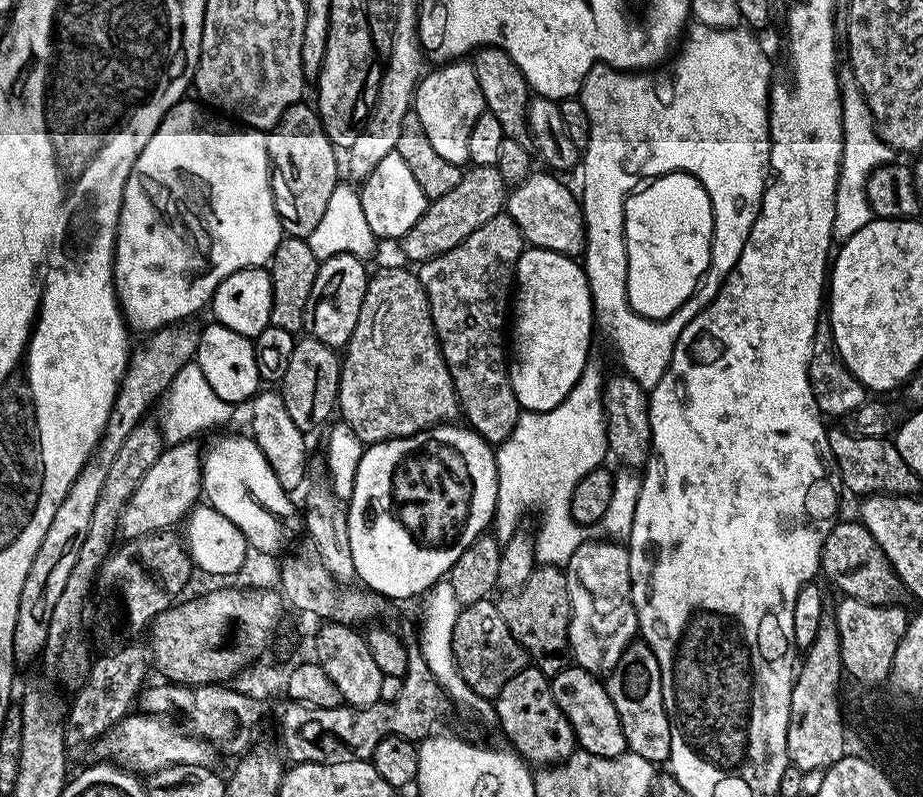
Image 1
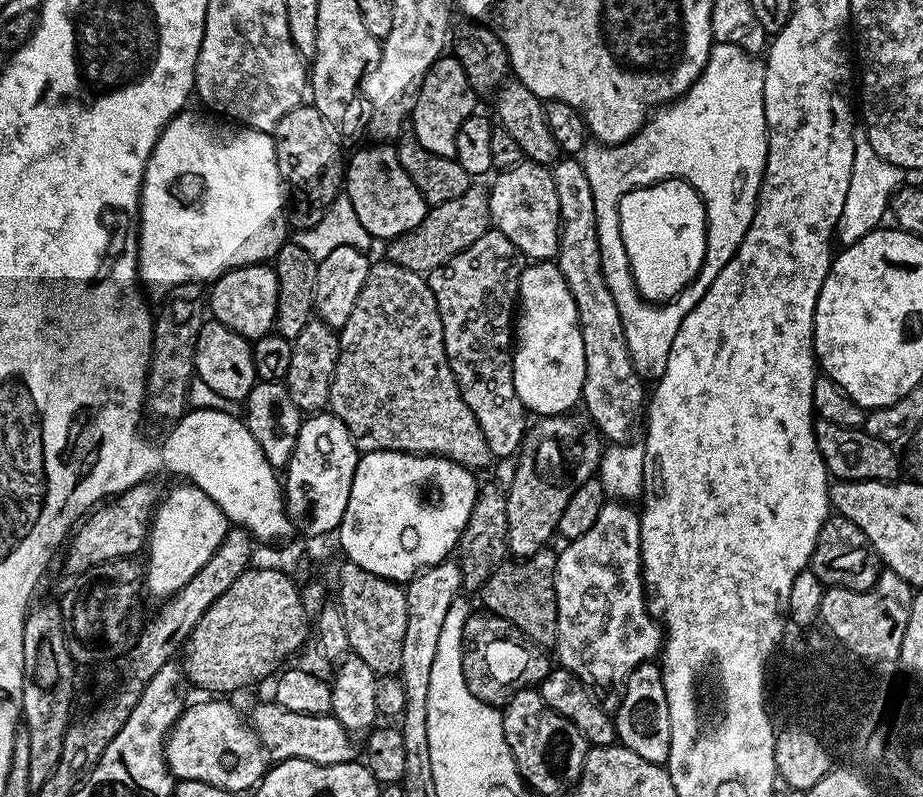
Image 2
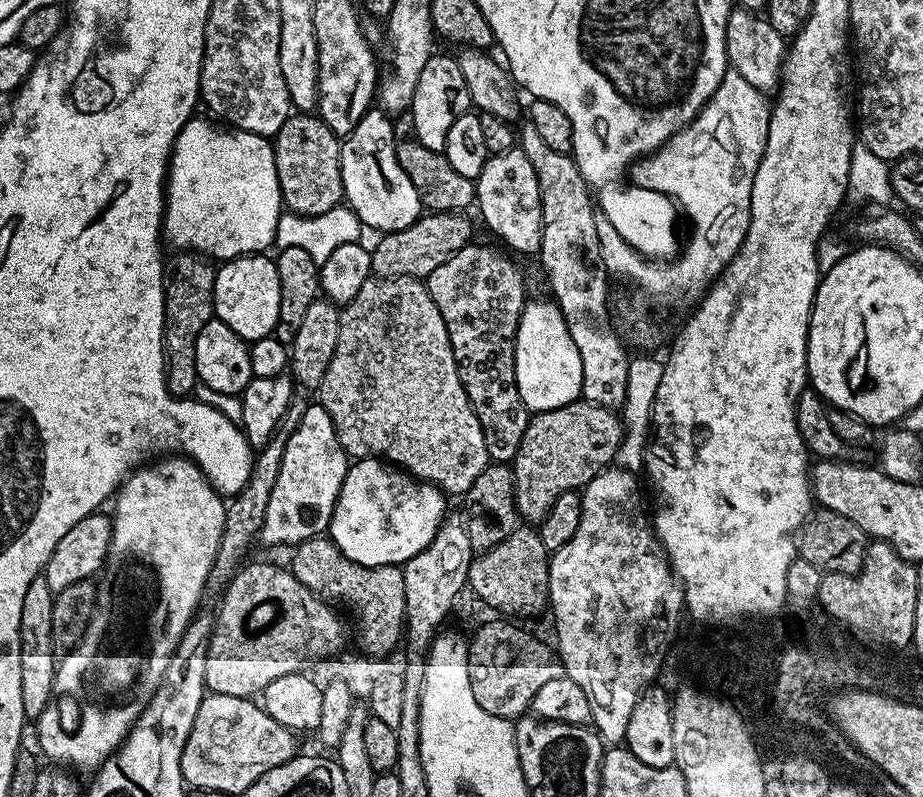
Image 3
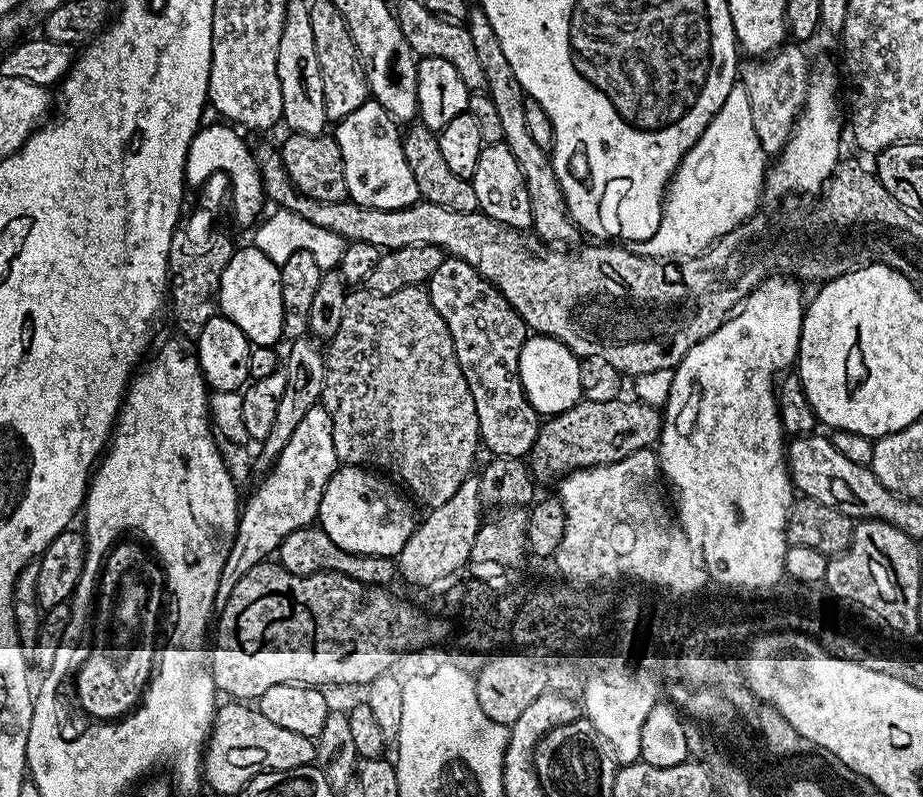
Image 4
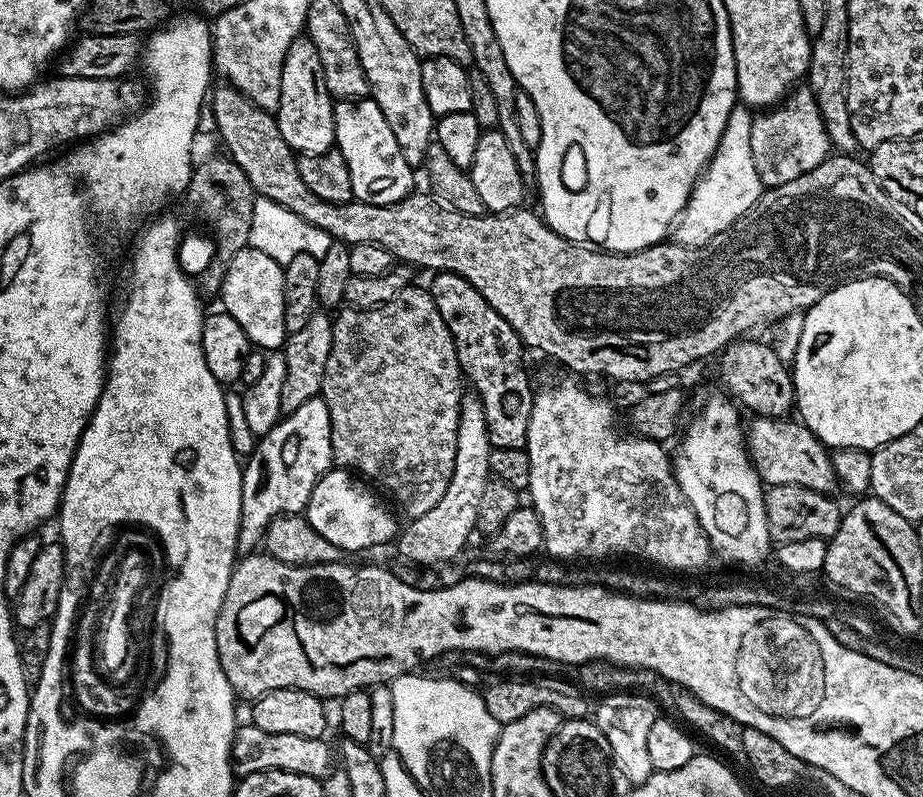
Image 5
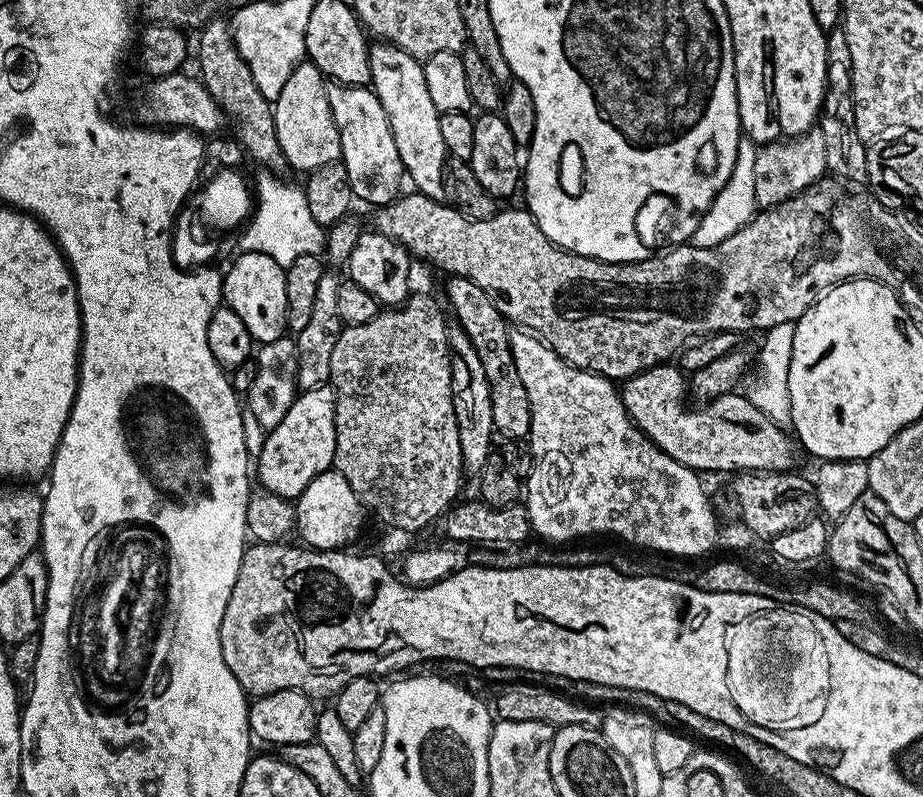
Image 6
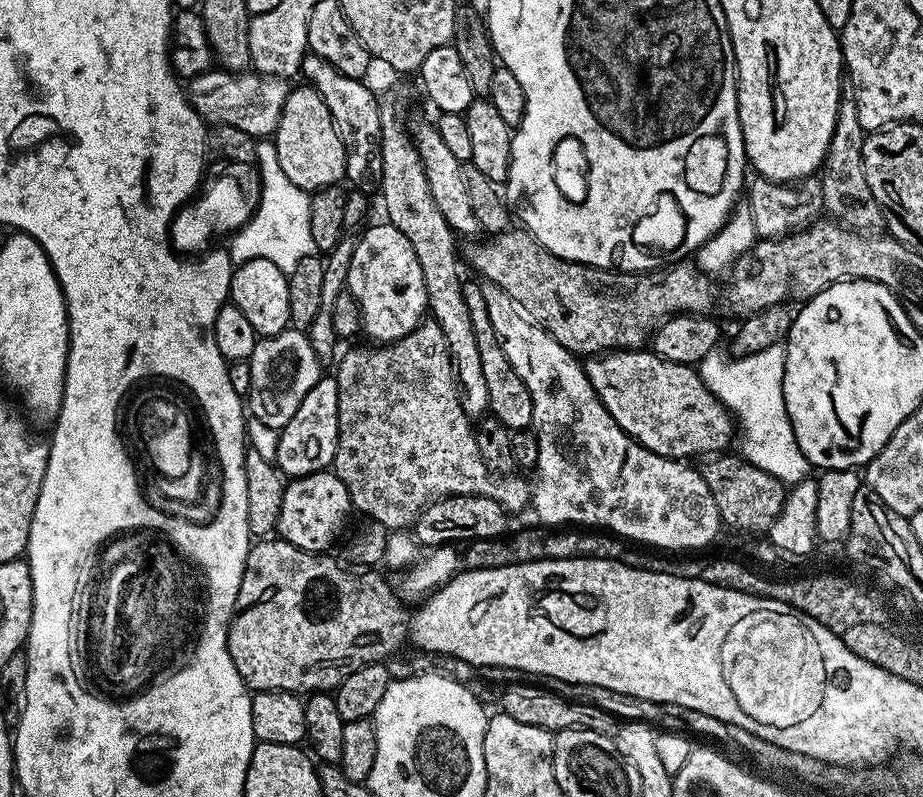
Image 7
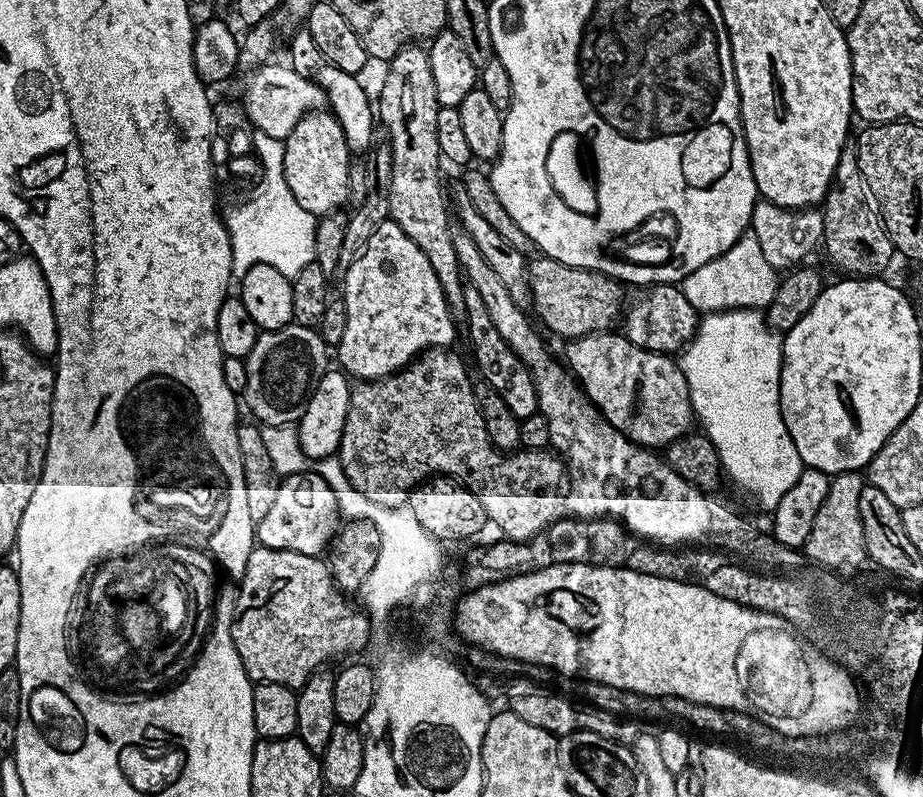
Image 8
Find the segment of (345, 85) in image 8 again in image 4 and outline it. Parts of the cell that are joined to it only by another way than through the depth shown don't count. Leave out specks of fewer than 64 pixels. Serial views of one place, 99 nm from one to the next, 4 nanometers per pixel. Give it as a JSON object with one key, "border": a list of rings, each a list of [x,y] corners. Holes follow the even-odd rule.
{"border":[[[369,98],[354,114],[346,114],[346,118],[339,120],[335,128],[346,170],[349,200],[363,208],[378,210],[409,208],[420,200],[418,182],[414,182],[414,174],[410,174],[410,166],[406,166],[401,129],[396,129],[399,128],[397,121],[377,100]]]}

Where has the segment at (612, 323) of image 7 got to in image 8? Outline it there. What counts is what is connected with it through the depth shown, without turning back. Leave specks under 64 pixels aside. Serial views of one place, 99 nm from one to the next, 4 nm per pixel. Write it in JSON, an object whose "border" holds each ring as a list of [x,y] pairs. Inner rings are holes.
{"border":[[[540,254],[537,255],[537,260],[534,259],[529,263],[528,266],[528,290],[530,293],[530,304],[531,307],[536,307],[536,312],[540,315],[540,320],[553,332],[556,336],[564,336],[563,338],[575,338],[577,336],[588,336],[592,332],[607,332],[613,327],[612,323],[621,319],[622,313],[626,308],[626,300],[624,304],[624,291],[626,291],[625,285],[621,281],[613,280],[611,276],[604,276],[600,272],[591,272],[585,268],[571,268],[566,266],[562,262],[552,260],[548,256]]]}

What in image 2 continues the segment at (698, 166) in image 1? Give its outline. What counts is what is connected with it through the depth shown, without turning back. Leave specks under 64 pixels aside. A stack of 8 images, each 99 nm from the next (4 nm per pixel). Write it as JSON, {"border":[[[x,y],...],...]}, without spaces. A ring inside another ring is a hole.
{"border":[[[713,43],[706,66],[700,77],[690,86],[690,90],[679,100],[665,104],[653,111],[627,140],[604,143],[592,142],[582,153],[582,163],[586,178],[590,178],[590,190],[594,190],[594,210],[598,246],[602,258],[602,270],[610,294],[614,294],[614,306],[622,318],[628,349],[632,355],[632,365],[641,377],[658,378],[666,370],[670,358],[670,346],[674,346],[674,334],[682,326],[682,318],[694,310],[694,306],[706,294],[710,282],[720,273],[720,268],[730,262],[738,250],[746,230],[751,226],[756,213],[756,199],[760,193],[760,183],[764,177],[764,167],[768,157],[768,127],[764,109],[764,64],[753,53],[742,50],[733,44]],[[661,180],[685,180],[707,203],[708,228],[705,230],[705,260],[698,274],[678,294],[669,300],[647,297],[634,278],[632,267],[628,265],[628,255],[623,248],[619,230],[619,199],[627,189],[656,184]]]}

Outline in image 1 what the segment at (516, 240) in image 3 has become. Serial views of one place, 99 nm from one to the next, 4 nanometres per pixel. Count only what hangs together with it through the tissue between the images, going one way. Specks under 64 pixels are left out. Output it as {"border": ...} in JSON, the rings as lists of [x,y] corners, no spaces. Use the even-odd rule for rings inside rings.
{"border":[[[534,170],[506,196],[506,214],[518,226],[531,247],[554,250],[563,256],[579,257],[586,247],[584,210],[581,201],[551,171]]]}

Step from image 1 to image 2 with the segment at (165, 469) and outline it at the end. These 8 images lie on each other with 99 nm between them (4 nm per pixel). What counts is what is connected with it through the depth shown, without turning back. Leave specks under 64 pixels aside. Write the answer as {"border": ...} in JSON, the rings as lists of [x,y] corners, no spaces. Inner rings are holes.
{"border":[[[152,482],[135,484],[119,496],[101,503],[95,510],[87,513],[88,521],[75,529],[68,553],[64,556],[64,568],[71,574],[90,570],[94,564],[104,564],[108,560],[132,558],[136,551],[145,547],[148,529],[152,522],[152,513],[156,511],[158,492]],[[81,527],[81,528],[80,528]],[[80,528],[80,529],[79,529]],[[76,536],[76,537],[75,537]],[[72,542],[72,545],[70,545]]]}

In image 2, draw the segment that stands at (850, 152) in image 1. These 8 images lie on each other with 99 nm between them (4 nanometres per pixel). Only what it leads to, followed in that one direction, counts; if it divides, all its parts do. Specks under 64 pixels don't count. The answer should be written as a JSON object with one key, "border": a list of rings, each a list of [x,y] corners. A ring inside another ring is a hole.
{"border":[[[857,139],[854,150],[854,166],[850,174],[850,190],[846,190],[846,198],[842,202],[842,214],[834,229],[835,239],[841,245],[847,246],[858,242],[858,238],[866,238],[866,234],[881,227],[889,215],[893,193],[905,183],[904,176],[906,176],[905,169],[894,166],[878,154],[874,154],[867,139]]]}

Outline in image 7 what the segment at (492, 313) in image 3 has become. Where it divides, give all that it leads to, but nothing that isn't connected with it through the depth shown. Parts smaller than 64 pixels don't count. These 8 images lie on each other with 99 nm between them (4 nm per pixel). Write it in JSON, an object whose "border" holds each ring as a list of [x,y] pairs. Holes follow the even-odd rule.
{"border":[[[465,283],[464,297],[466,307],[470,310],[470,322],[474,326],[474,334],[478,338],[478,354],[482,358],[482,374],[486,374],[486,390],[488,391],[488,412],[513,430],[531,425],[534,406],[530,398],[530,390],[526,390],[526,382],[518,378],[518,374],[510,366],[498,338],[494,334],[494,326],[490,326],[490,313],[486,311],[486,302],[482,299],[480,284]]]}

